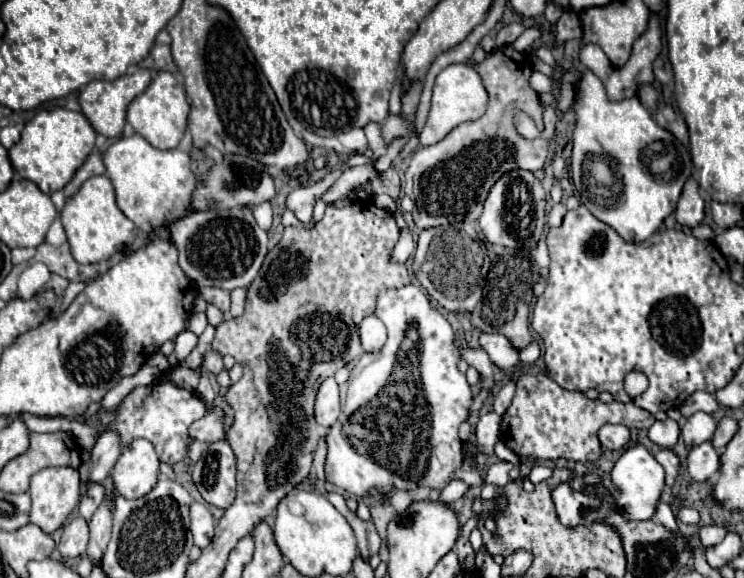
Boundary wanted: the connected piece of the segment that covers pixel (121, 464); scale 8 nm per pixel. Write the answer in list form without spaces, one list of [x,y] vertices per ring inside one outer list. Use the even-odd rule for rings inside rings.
[[[136,439],[122,449],[120,459],[112,469],[114,487],[126,499],[144,497],[154,489],[158,479],[158,455],[150,441]]]

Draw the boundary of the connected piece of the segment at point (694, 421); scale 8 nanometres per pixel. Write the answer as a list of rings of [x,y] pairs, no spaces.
[[[696,413],[686,421],[686,425],[680,431],[680,437],[688,447],[694,447],[704,441],[710,441],[714,437],[714,431],[716,431],[714,417],[708,413]]]

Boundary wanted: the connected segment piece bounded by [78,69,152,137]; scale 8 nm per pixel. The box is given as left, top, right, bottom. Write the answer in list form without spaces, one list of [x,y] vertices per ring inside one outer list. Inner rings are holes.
[[[134,69],[134,73],[122,75],[122,77],[114,79],[114,81],[100,81],[100,79],[90,81],[80,91],[78,103],[80,103],[82,113],[86,115],[86,119],[94,127],[94,131],[104,135],[104,137],[120,137],[124,121],[126,121],[126,107],[128,107],[128,103],[148,87],[150,79],[152,79],[152,73],[148,69]]]

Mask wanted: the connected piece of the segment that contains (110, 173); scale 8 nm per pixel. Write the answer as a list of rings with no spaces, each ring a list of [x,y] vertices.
[[[138,133],[130,135],[130,137],[120,137],[116,139],[104,153],[104,165],[106,165],[106,177],[112,181],[114,189],[116,189],[116,203],[120,207],[120,211],[144,233],[152,233],[158,227],[170,225],[176,219],[184,217],[190,211],[190,199],[192,193],[196,189],[196,177],[190,171],[190,155],[170,149],[170,151],[162,151],[152,147],[144,137],[140,137]]]

